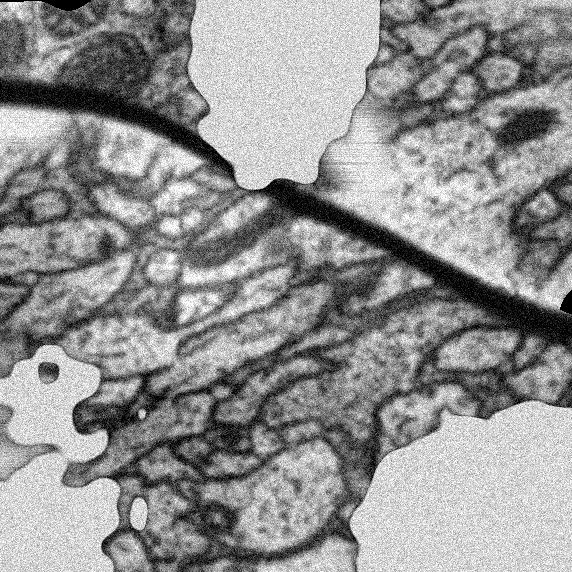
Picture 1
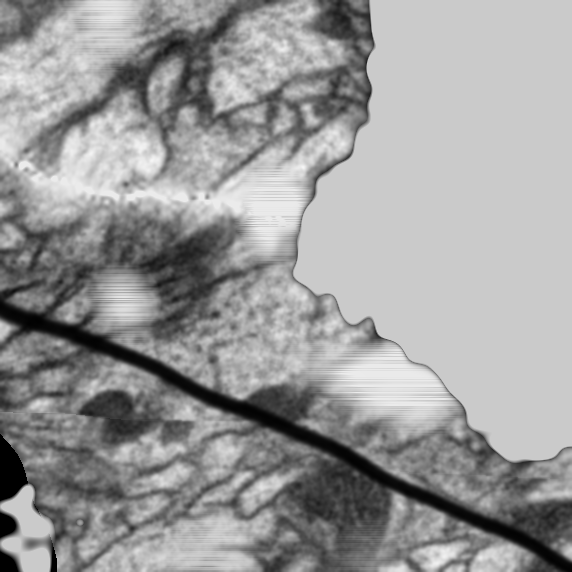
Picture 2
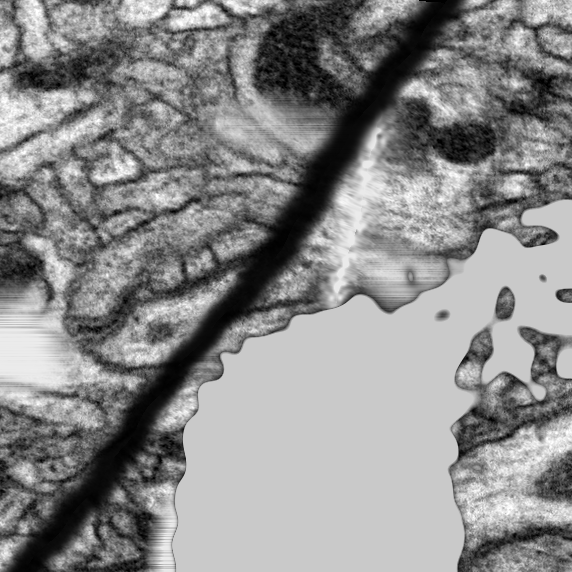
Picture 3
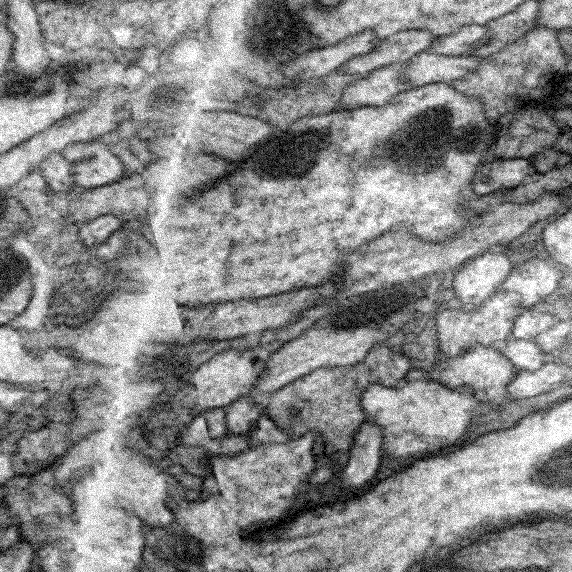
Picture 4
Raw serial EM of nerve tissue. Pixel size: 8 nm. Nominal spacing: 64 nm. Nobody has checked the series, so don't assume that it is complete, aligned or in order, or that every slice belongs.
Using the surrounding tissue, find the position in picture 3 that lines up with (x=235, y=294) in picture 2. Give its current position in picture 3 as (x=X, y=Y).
(x=286, y=281)

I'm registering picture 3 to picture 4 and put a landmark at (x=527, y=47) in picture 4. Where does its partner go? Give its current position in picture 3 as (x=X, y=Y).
(x=504, y=44)

